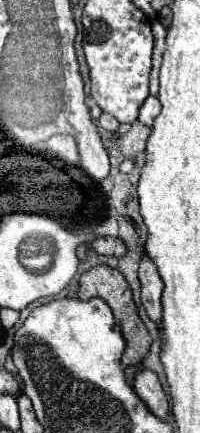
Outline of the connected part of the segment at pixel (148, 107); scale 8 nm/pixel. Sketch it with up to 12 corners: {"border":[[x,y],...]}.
{"border":[[152,95],[140,107],[138,121],[152,127],[160,101]]}

